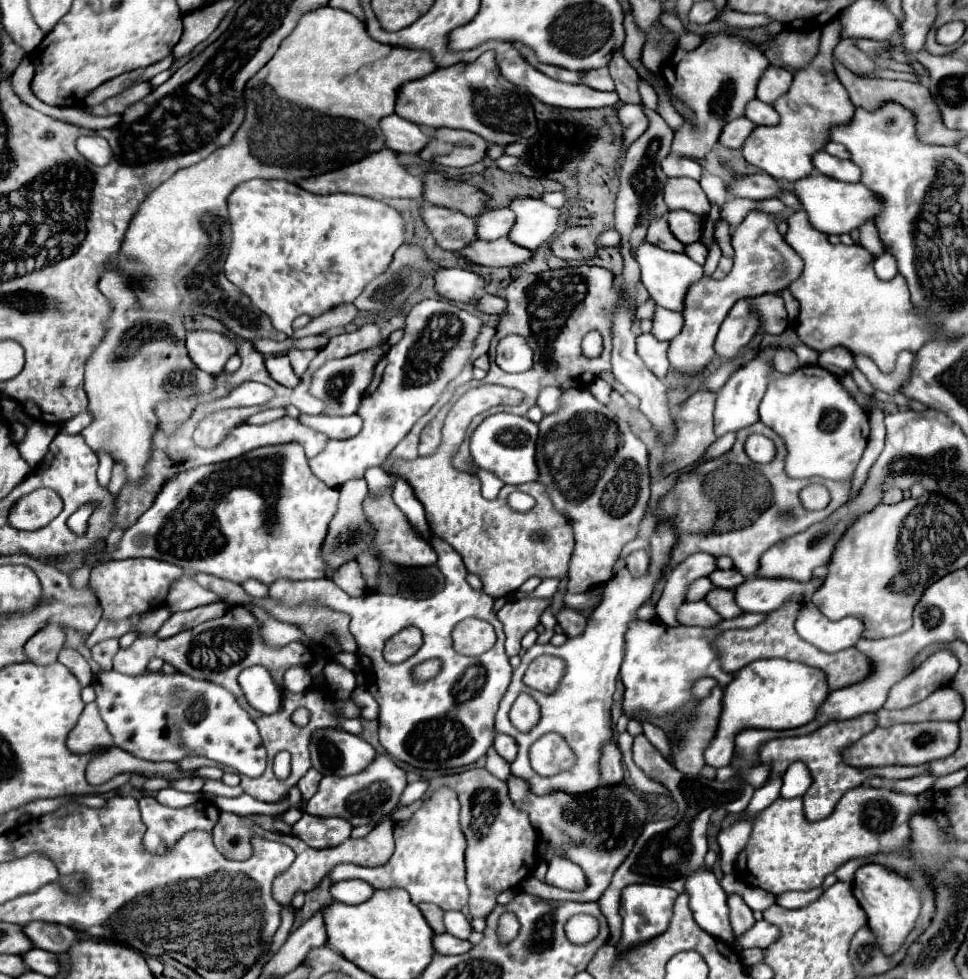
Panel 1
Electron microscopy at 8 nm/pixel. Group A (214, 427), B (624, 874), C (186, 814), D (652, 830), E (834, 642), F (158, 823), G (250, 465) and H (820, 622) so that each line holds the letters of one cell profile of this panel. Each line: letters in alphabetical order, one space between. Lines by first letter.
A
B D
C F
E H
G

